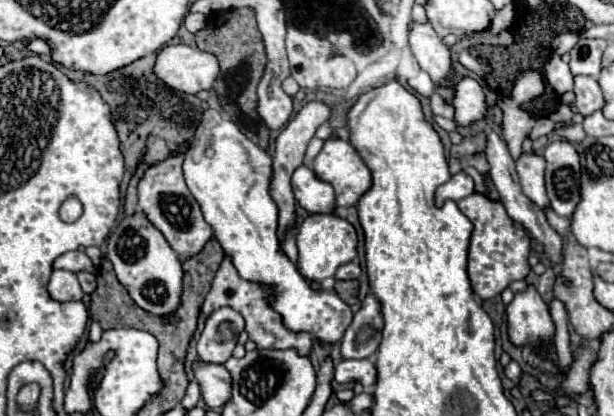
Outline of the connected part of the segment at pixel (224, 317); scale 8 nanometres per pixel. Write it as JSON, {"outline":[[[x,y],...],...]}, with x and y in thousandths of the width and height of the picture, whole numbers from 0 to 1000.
{"outline":[[[358,740],[352,745],[339,769],[336,769],[336,788],[322,817],[322,865],[326,870],[342,870],[342,875],[365,875],[375,856],[378,841],[388,822],[388,803],[397,793],[397,764],[378,745],[378,740]]]}

